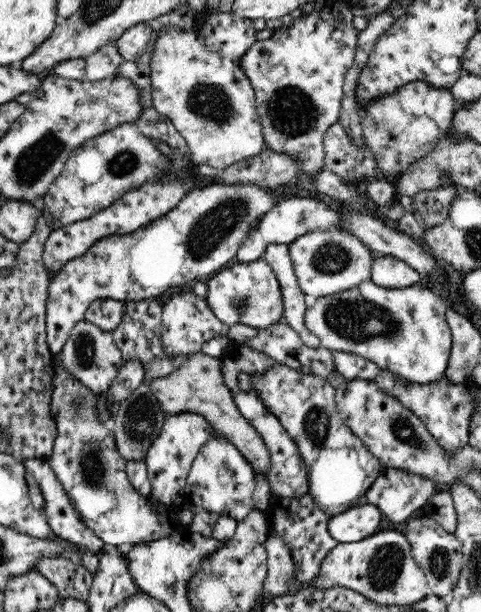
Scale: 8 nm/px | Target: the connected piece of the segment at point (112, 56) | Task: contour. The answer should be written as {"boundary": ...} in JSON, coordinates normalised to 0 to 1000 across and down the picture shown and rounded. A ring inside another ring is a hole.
{"boundary":[[[237,69],[222,70],[177,96],[177,131],[193,134],[231,127],[243,119],[245,106],[254,101],[258,95],[245,88]]]}

